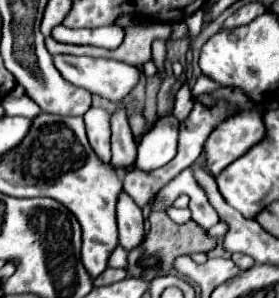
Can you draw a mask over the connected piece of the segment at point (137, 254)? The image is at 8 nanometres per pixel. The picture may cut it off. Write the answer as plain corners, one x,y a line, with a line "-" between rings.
149,214
149,222
151,222
151,230
147,234
147,238
143,240
143,244
129,252
129,268
127,272
135,278
143,278
143,280
153,280
157,276
167,276
167,274
177,274
175,270
175,258
185,256
185,254
195,254
195,252
209,252
217,246
217,238
209,236
205,228
201,228
197,222
189,220
187,224
175,224
169,216
165,214

